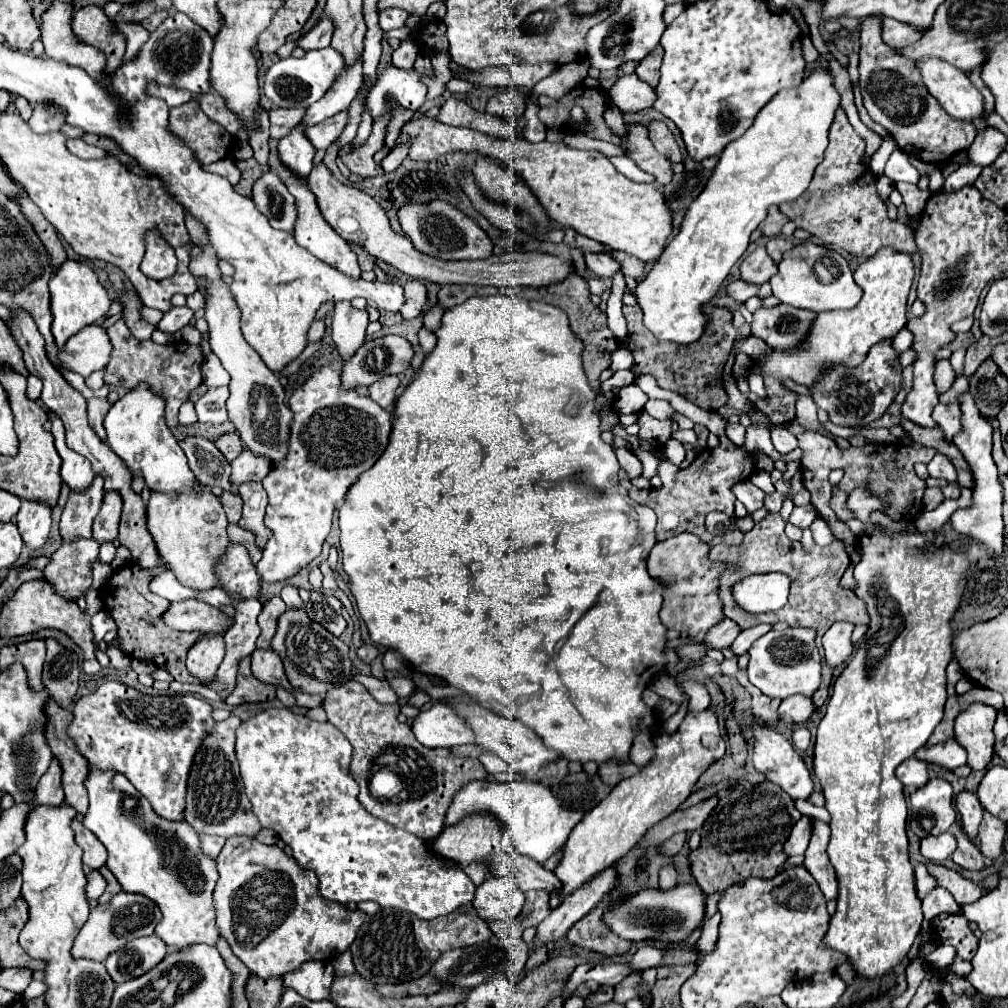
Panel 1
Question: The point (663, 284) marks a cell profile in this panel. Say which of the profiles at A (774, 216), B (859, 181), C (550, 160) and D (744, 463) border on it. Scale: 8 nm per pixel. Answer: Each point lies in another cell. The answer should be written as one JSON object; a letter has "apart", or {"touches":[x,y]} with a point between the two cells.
{"A":{"touches":[767,213]},"B":{"touches":[818,163]},"C":{"touches":[662,251]},"D":"apart"}

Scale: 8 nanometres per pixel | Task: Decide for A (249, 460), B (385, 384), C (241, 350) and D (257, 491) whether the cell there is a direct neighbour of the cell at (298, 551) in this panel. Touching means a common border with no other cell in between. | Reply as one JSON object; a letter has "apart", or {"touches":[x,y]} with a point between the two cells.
{"A":{"touches":[267,474]},"B":{"touches":[377,403]},"C":{"touches":[289,434]},"D":{"touches":[265,514]}}

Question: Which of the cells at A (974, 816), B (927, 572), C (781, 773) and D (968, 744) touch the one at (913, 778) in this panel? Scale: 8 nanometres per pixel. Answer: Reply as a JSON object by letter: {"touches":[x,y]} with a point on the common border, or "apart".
{"A":"apart","B":{"touches":[896,775]},"C":"apart","D":"apart"}

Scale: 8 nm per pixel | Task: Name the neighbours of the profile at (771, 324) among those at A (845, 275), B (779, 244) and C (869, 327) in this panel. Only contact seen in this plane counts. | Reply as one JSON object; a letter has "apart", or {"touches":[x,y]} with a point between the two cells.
{"A":{"touches":[799,308]},"B":"apart","C":{"touches":[800,343]}}

